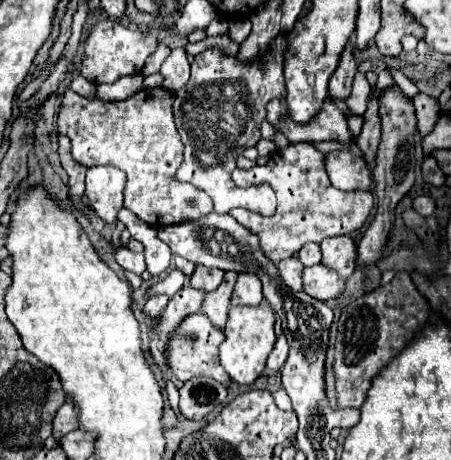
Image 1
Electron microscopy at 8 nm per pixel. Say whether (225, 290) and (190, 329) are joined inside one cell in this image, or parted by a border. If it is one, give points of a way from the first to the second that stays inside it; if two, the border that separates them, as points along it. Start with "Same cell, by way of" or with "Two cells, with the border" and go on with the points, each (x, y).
Two cells, with the border (202, 312), (204, 312), (208, 316), (208, 319), (210, 319), (212, 325), (214, 327), (217, 327), (217, 330), (224, 330)

